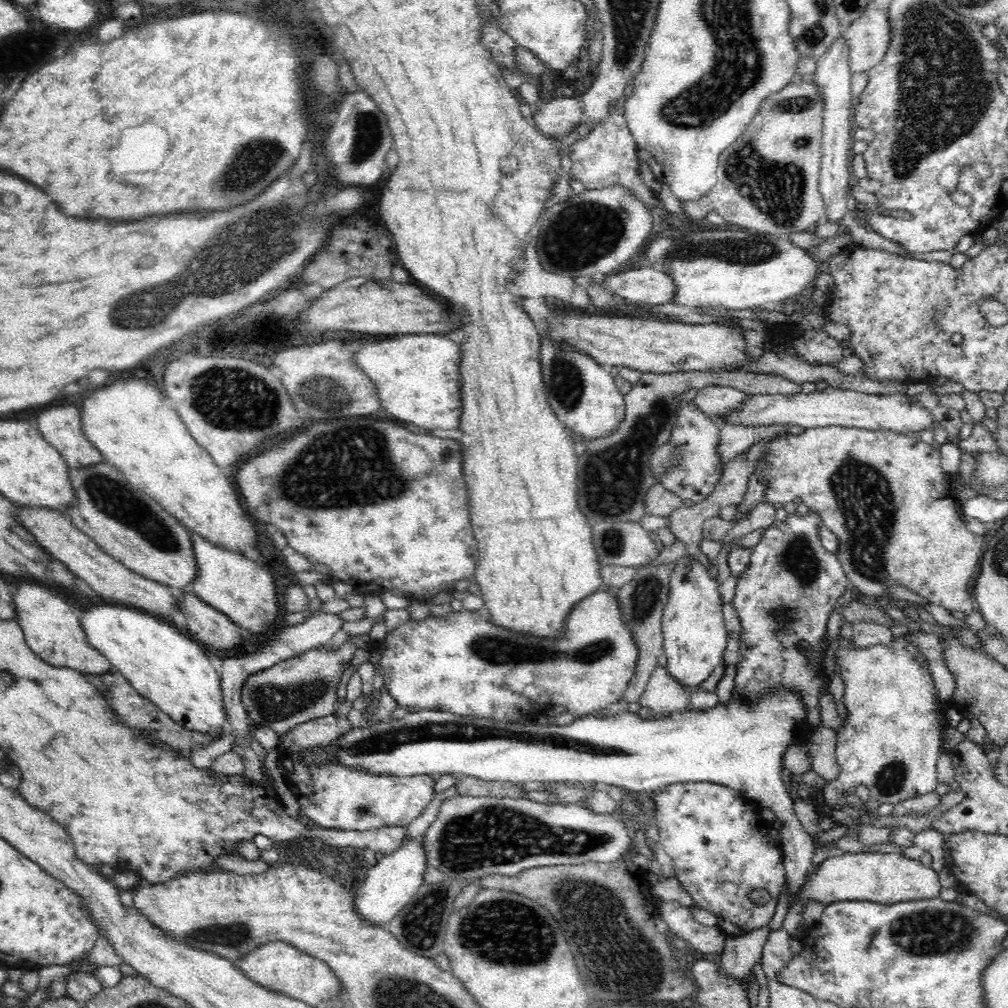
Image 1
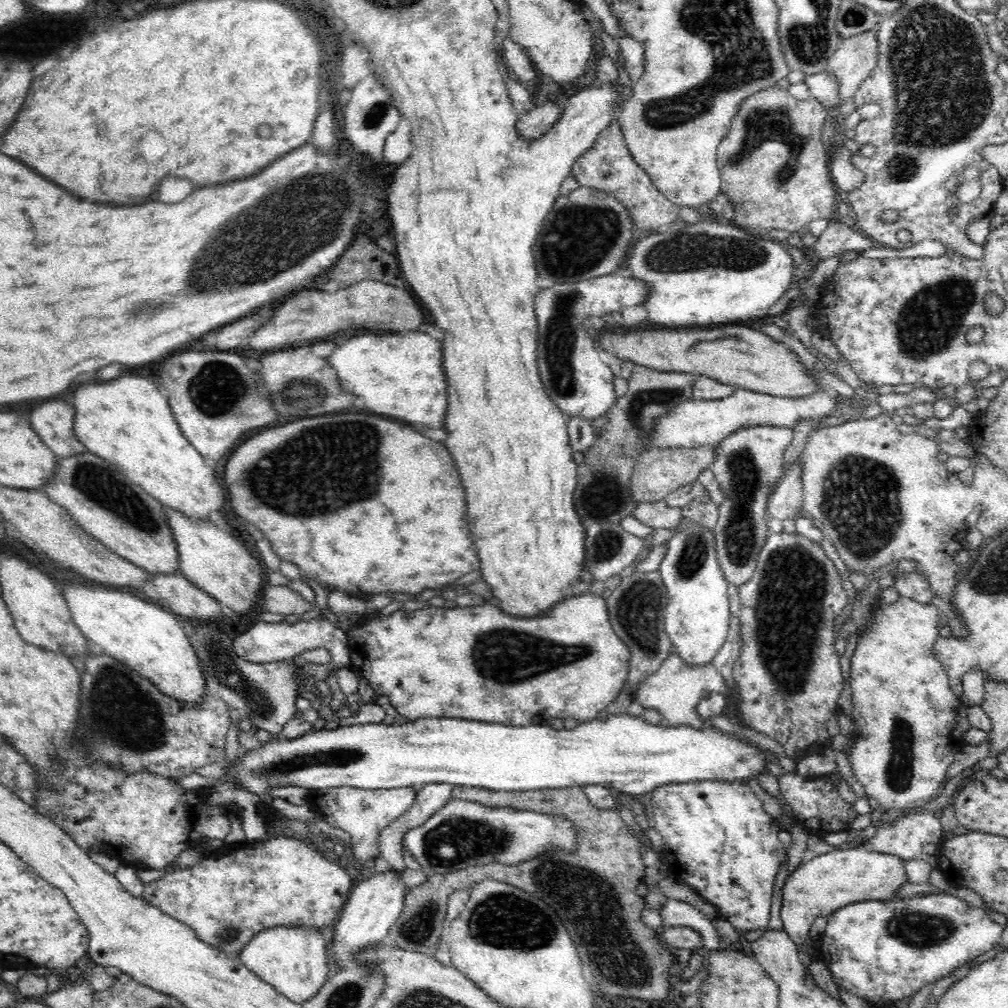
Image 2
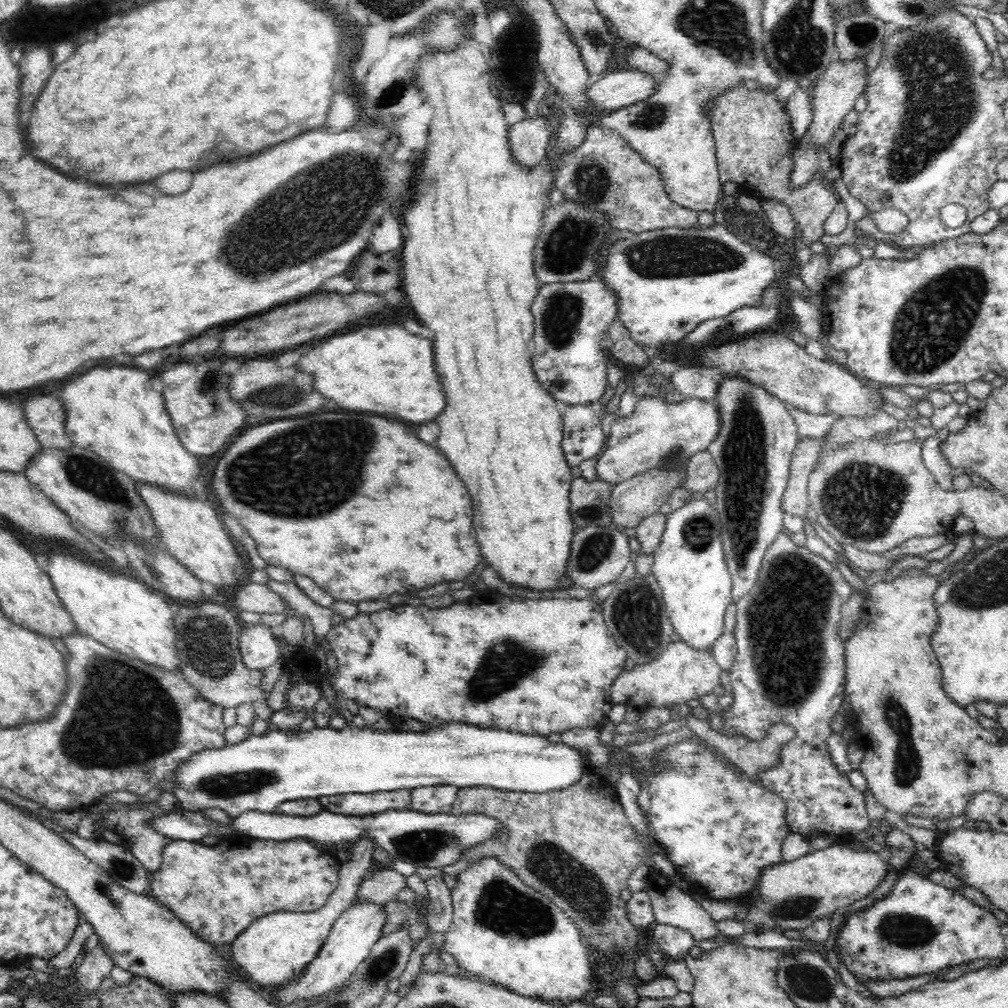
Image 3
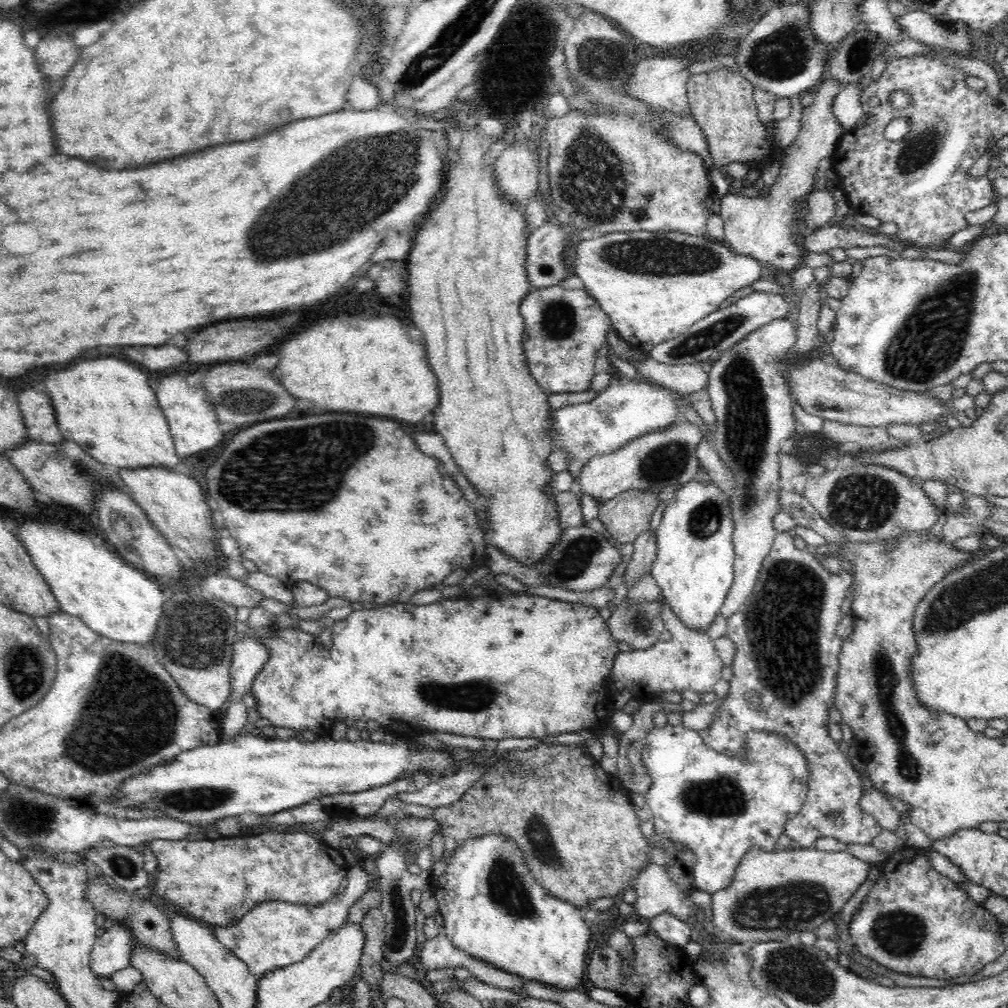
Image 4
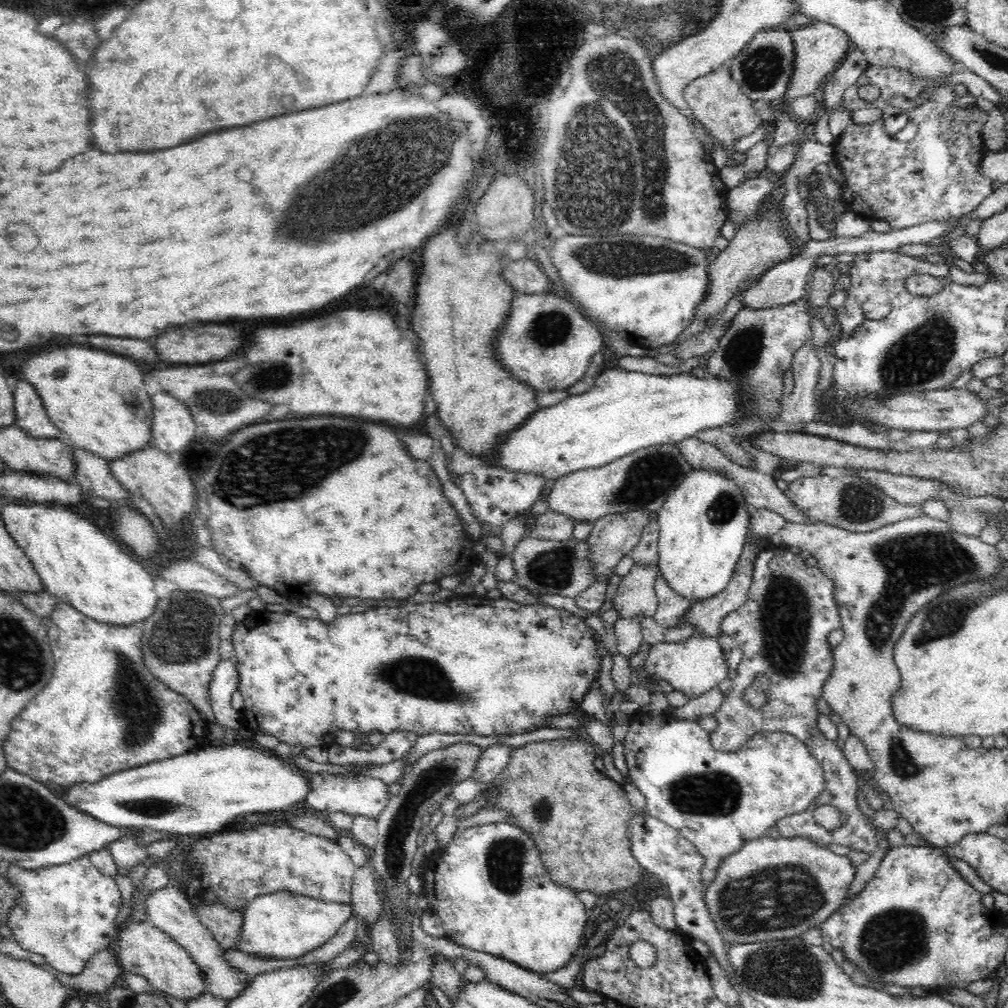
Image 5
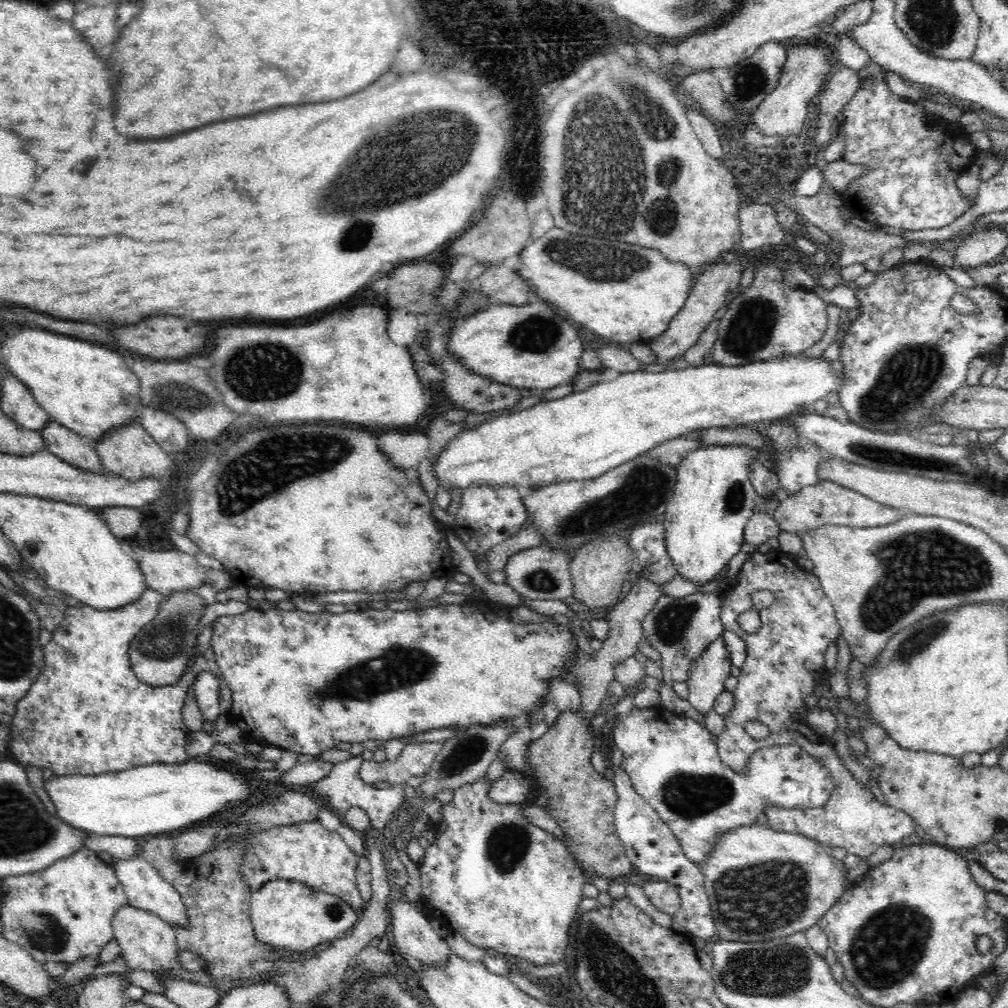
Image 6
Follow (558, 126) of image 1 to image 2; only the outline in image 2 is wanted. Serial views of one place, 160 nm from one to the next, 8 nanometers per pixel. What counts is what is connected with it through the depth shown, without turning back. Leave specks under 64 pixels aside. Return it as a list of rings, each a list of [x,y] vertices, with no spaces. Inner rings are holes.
[[[548,102],[544,106],[538,106],[520,114],[516,128],[521,138],[536,140],[542,137],[549,128],[554,126],[554,123],[558,122],[563,106],[562,104],[556,106]]]

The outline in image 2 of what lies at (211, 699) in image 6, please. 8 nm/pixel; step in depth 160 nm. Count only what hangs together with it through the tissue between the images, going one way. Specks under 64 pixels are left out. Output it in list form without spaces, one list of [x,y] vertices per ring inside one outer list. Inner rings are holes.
[[[328,607],[321,610],[322,618],[314,618],[314,620],[298,621],[296,623],[269,623],[262,620],[253,620],[245,632],[241,633],[230,644],[232,649],[236,651],[238,657],[242,657],[253,663],[267,663],[284,661],[296,656],[300,656],[306,650],[314,650],[314,648],[326,648],[331,654],[331,660],[334,666],[338,668],[349,668],[350,651],[347,645],[347,636],[344,630],[334,625],[325,618],[328,613]]]

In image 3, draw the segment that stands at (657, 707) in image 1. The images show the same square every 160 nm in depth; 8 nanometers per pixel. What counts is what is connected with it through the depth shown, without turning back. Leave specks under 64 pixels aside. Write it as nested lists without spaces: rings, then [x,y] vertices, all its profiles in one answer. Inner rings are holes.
[[[684,639],[672,641],[657,659],[634,665],[632,670],[622,671],[611,686],[612,702],[614,705],[624,704],[641,709],[670,708],[670,705],[684,704],[690,699],[699,699],[712,693],[714,688],[721,684],[722,671],[722,667],[718,665],[710,650],[701,651],[692,648],[684,642]]]

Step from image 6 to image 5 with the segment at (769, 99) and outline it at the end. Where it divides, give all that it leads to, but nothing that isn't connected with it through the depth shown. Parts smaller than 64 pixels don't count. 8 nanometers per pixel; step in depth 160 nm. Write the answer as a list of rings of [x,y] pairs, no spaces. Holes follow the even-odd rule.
[[[814,22],[812,25],[792,28],[792,42],[796,52],[796,70],[792,73],[787,91],[784,93],[780,105],[780,110],[784,109],[782,105],[790,106],[796,98],[814,94],[814,90],[820,86],[820,82],[826,78],[828,72],[836,70],[836,64],[841,63],[840,58],[848,54],[851,49],[851,42],[847,32],[836,28],[833,24],[827,22]]]

